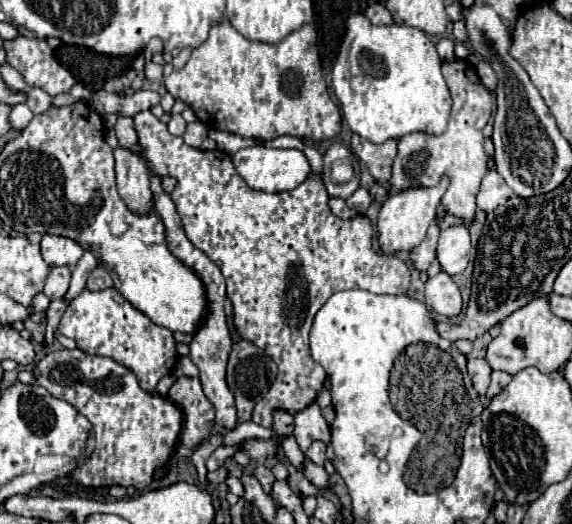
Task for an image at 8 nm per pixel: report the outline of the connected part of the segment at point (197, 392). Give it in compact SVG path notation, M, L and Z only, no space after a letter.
M178 377L168 391L168 399L184 411L184 429L180 441L190 449L198 447L204 439L208 439L214 427L214 407L206 399L200 379Z

